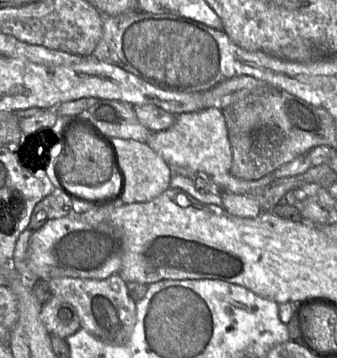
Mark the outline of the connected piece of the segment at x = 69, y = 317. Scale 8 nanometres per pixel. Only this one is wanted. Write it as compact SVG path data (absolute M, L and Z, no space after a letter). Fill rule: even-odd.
M54 295L42 304L40 319L50 334L63 339L81 328L76 309L62 297Z

